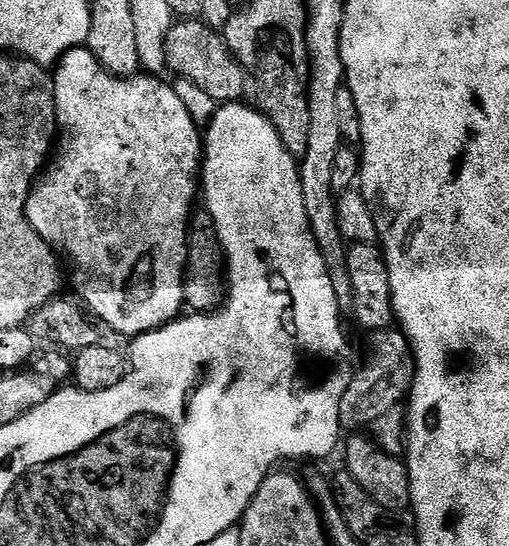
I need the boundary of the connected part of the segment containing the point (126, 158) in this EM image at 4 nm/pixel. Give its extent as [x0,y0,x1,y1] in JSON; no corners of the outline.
[26,48,204,336]

